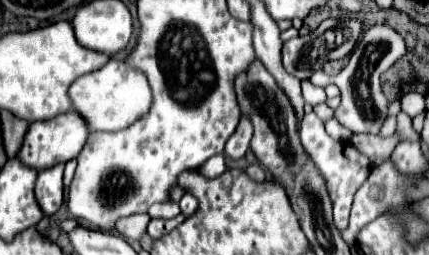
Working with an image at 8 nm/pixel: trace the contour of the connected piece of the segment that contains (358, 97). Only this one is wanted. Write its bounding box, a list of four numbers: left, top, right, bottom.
[333,45,401,133]

